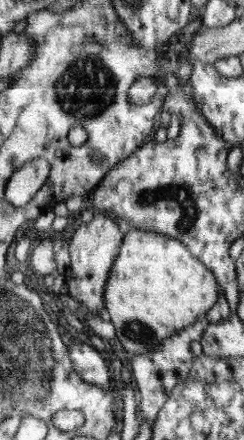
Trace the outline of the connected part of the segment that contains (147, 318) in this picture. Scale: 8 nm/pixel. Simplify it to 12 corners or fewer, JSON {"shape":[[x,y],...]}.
{"shape":[[131,227],[106,317],[133,356],[205,317],[216,274],[184,242]]}

